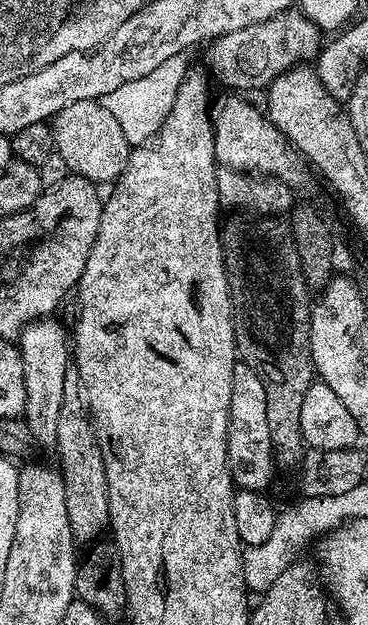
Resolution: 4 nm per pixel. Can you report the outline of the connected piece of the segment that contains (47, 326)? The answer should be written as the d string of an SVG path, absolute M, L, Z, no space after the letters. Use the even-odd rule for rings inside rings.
M55 317L37 318L29 322L18 335L22 356L22 372L26 384L26 404L23 419L28 423L32 441L37 447L55 447L58 432L58 412L61 411L66 376L70 372L70 334Z

